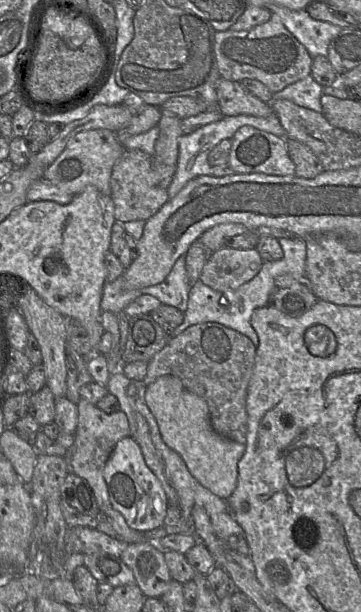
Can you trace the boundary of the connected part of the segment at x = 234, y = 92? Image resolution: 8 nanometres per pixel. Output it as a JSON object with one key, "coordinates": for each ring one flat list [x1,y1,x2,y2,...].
{"coordinates":[[220,78,217,83,218,110,223,116,250,115,268,117,273,113,270,103,263,102,240,82]]}

